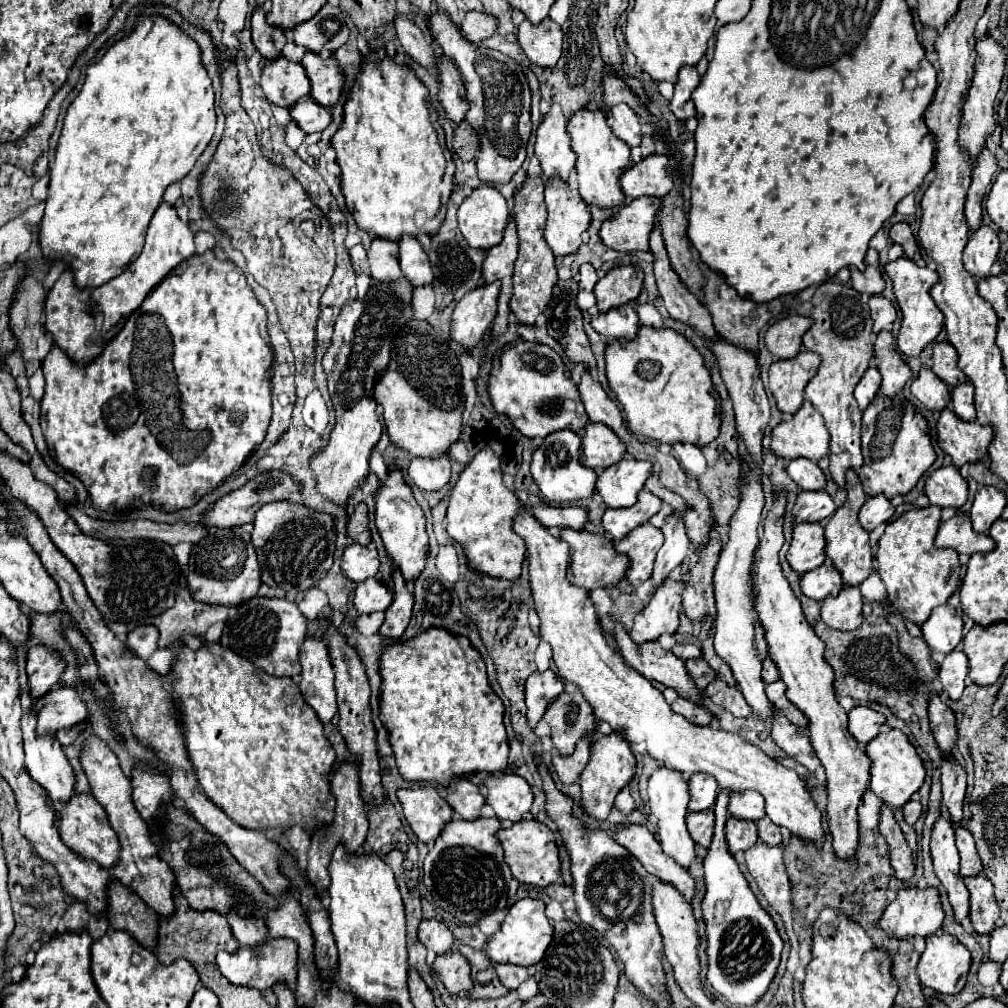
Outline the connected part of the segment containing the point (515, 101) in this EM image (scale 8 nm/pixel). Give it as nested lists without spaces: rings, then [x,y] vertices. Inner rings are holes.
[[[433,13],[429,17],[429,29],[433,37],[439,39],[443,53],[457,65],[467,89],[469,111],[465,113],[465,119],[475,127],[481,141],[477,155],[479,179],[487,185],[509,183],[525,161],[525,147],[531,135],[531,95],[521,65],[499,51],[465,41],[445,13]]]

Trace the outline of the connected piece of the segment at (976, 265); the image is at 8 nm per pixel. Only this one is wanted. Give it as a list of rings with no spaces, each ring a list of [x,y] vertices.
[[[981,225],[979,231],[969,235],[969,243],[963,251],[963,265],[975,279],[987,279],[991,275],[991,265],[999,255],[999,243],[999,237],[987,225]]]

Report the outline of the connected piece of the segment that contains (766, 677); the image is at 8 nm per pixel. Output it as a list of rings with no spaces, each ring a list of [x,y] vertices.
[[[769,657],[763,661],[763,671],[761,671],[761,677],[763,677],[763,681],[765,681],[765,683],[775,683],[775,681],[779,679],[779,671],[777,671],[775,663],[773,663]]]

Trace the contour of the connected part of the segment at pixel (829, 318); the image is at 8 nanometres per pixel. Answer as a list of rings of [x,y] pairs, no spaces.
[[[829,281],[817,287],[809,301],[799,301],[793,297],[789,305],[789,315],[805,315],[813,319],[811,329],[803,335],[803,347],[819,353],[821,365],[815,379],[805,387],[807,399],[823,415],[825,427],[831,435],[829,449],[829,473],[839,487],[845,487],[845,471],[863,465],[861,455],[861,409],[855,403],[853,389],[859,383],[859,373],[863,377],[873,357],[873,321],[869,317],[867,301],[853,287],[837,281]]]

